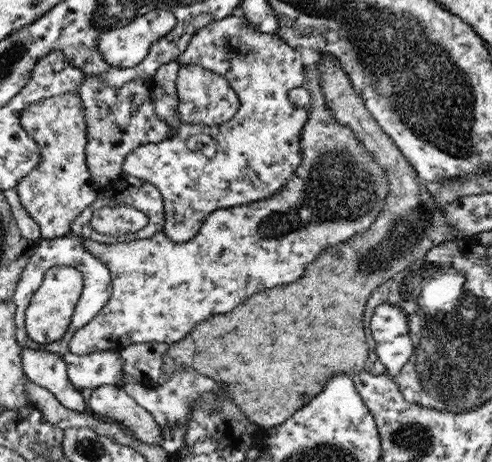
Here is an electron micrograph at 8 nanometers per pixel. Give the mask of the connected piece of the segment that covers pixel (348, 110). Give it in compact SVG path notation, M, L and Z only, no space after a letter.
M321 54L316 64L321 92L329 112L339 124L349 126L365 150L373 154L373 158L385 168L390 189L384 210L365 232L327 247L321 256L307 266L299 280L259 290L231 312L203 320L201 324L193 326L189 336L169 345L163 354L161 370L164 380L168 380L177 369L193 367L214 381L222 382L233 402L262 431L285 423L298 408L305 406L321 392L331 377L341 373L351 376L363 371L369 355L363 326L364 308L369 296L380 284L393 278L395 273L400 273L411 263L423 258L434 246L460 238L455 230L449 229L443 209L433 200L425 182L365 108L363 99L355 92L340 62L329 54Z

